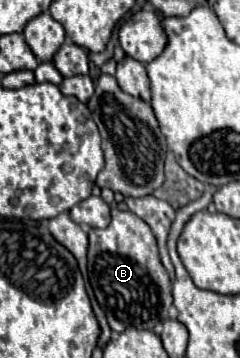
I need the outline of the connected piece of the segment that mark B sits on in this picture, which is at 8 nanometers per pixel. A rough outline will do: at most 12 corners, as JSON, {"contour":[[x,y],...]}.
{"contour":[[139,216],[89,230],[89,280],[111,330],[167,320],[171,280]]}

